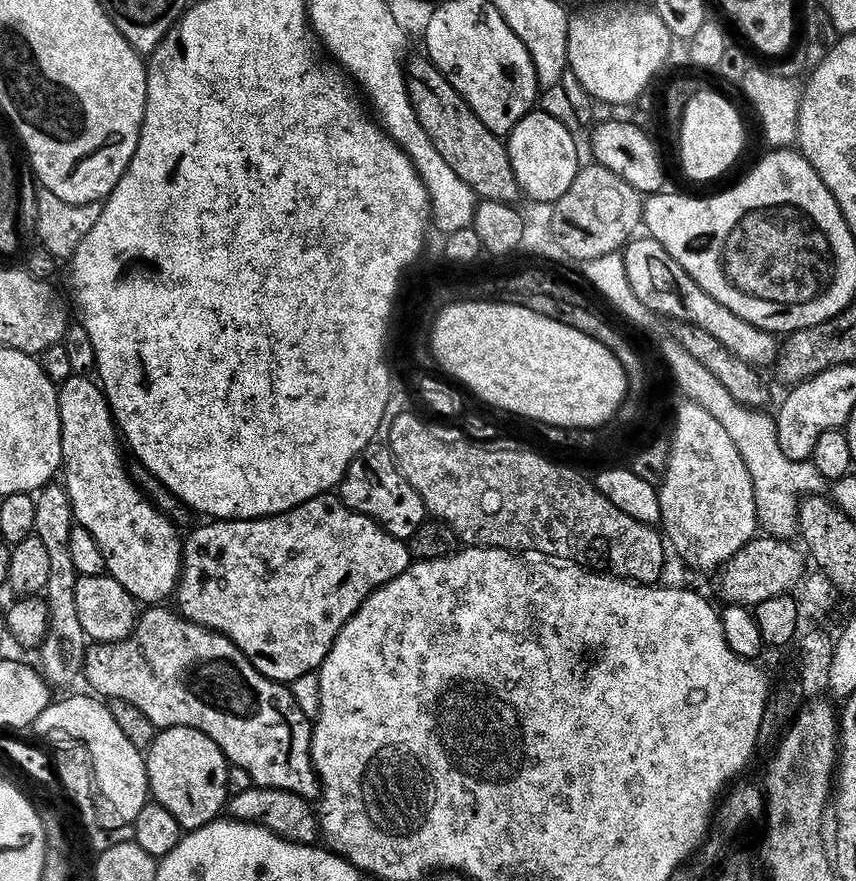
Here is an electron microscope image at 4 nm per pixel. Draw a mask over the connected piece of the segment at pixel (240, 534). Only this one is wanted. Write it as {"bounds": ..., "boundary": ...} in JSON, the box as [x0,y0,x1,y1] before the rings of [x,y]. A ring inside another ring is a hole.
{"bounds":[178,494,414,686],"boundary":[[[332,494],[320,496],[317,500],[311,500],[309,504],[303,504],[277,516],[264,516],[260,520],[221,520],[205,524],[208,525],[198,529],[186,540],[182,579],[178,585],[178,597],[180,596],[178,611],[185,620],[201,624],[204,628],[211,628],[213,632],[221,632],[223,636],[229,636],[248,655],[258,672],[261,672],[266,679],[275,680],[276,683],[285,686],[290,686],[303,676],[313,675],[320,669],[324,665],[324,659],[336,645],[336,639],[340,637],[344,625],[356,617],[356,613],[372,597],[372,593],[399,578],[414,563],[414,557],[408,553],[409,545],[405,541],[391,536],[381,524],[377,524],[369,516],[350,510],[343,500]]]}

